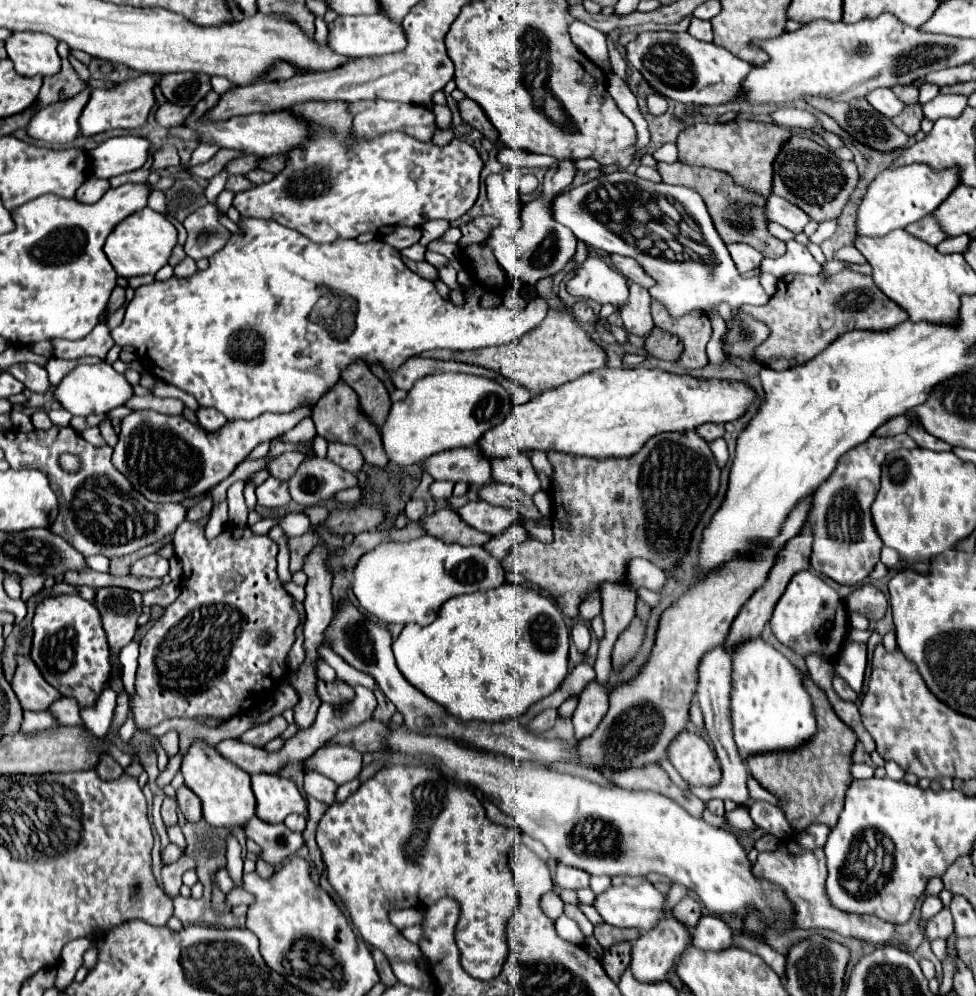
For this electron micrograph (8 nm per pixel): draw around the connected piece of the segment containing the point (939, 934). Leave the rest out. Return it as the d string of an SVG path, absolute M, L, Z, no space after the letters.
M942 908L936 916L932 916L926 924L926 938L948 938L954 932L954 918L948 908Z

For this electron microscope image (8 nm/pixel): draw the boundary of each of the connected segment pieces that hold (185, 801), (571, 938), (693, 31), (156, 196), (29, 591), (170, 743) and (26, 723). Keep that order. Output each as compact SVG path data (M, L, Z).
M182 786L182 788L176 792L176 796L178 796L180 812L186 816L186 820L188 820L188 822L198 822L198 820L202 818L202 808L200 808L198 796L196 796L190 788L186 788L186 786Z
M560 916L556 920L556 932L558 932L560 938L564 938L568 942L574 942L574 944L582 944L582 940L584 940L584 934L582 934L580 926L568 916Z
M692 18L688 34L694 36L694 38L698 38L698 40L702 40L702 42L712 42L712 26L710 26L708 20Z
M158 190L150 192L150 196L148 196L148 206L150 206L152 210L156 210L156 212L166 212L166 198L164 198L164 194L158 192Z
M44 574L42 576L26 576L21 580L21 599L26 602L29 598L36 595L44 587L46 577Z
M174 730L166 732L162 738L160 738L160 744L162 748L168 752L168 756L174 756L178 752L178 734Z
M24 712L24 720L20 730L34 732L34 730L54 730L58 728L58 718L52 712Z

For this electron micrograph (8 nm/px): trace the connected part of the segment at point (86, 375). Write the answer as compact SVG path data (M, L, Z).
M102 362L102 364L96 364L96 366L88 366L88 364L76 366L58 384L54 396L70 414L88 416L88 414L106 414L112 408L126 404L134 396L134 390L132 390L130 382L124 378L124 374L118 374L110 364Z

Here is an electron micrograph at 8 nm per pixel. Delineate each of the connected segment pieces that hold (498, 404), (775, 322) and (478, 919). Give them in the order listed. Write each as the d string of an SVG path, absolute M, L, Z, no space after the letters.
M458 372L430 374L420 378L404 400L392 404L380 430L382 442L390 462L410 466L442 450L476 446L480 436L500 424L512 408L512 392L506 392L502 384L496 384L496 380Z
M842 270L828 280L822 280L820 276L786 274L778 280L778 290L768 304L746 306L742 310L770 328L768 340L764 340L754 350L754 358L762 366L778 372L808 362L842 332L890 330L908 318L902 308L898 308L876 288L872 276L864 276L852 270Z
M398 764L398 766L388 766L388 768L382 768L380 772L376 772L372 778L368 778L366 782L360 784L360 788L350 794L344 802L336 802L332 804L326 814L322 816L320 824L318 824L318 832L316 832L316 842L318 842L318 848L322 852L322 860L328 868L328 880L330 884L334 886L336 894L340 896L340 900L344 902L346 910L350 912L350 918L354 922L354 926L360 930L362 938L380 948L388 958L390 956L396 956L396 958L404 958L404 960L412 960L415 964L423 954L417 944L413 944L406 940L400 931L390 923L388 920L388 914L392 910L400 910L400 908L418 908L418 906L426 906L426 904L434 904L436 900L440 900L442 896L452 896L460 902L460 914L459 921L455 929L455 940L460 948L460 962L462 962L462 968L474 976L474 978L480 978L480 980L490 980L494 976L498 976L498 972L502 970L502 964L506 962L506 920L510 920L510 916L514 914L514 908L518 904L518 898L516 898L516 888L512 884L512 872L510 872L510 848L514 846L520 846L520 832L516 828L510 828L510 826L502 826L502 824L494 824L488 820L486 816L486 810L482 806L482 802L474 796L474 792L468 788L468 786L462 786L454 780L446 780L446 776L442 776L438 772L438 768L434 766L424 766L424 764Z

